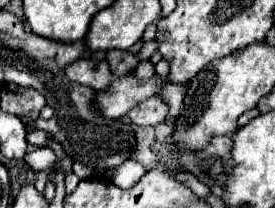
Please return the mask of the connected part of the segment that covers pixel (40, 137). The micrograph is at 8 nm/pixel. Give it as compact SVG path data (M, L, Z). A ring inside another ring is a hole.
M30 131L30 133L26 135L26 141L28 141L30 145L34 145L34 147L44 147L48 139L52 139L52 135L50 135L48 131Z

